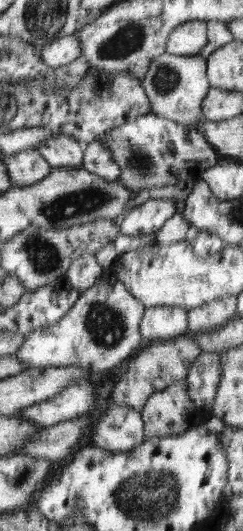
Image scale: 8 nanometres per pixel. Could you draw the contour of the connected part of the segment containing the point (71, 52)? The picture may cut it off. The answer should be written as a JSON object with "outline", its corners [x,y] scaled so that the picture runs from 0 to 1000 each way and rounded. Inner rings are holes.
{"outline":[[[305,64],[160,85],[165,111],[202,126],[255,126],[337,107],[329,77]]]}

